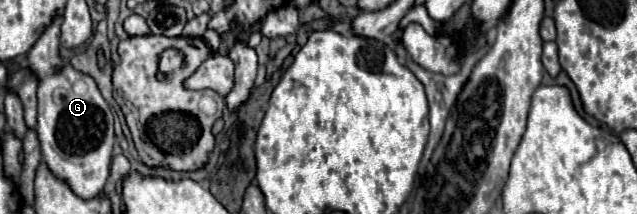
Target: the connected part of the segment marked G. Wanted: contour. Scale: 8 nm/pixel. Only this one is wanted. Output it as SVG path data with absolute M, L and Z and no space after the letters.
M61 17L47 27L37 43L27 53L27 69L37 77L37 135L41 141L43 161L59 179L65 179L71 189L83 197L95 197L107 183L111 151L113 151L113 113L93 77L71 67L59 51Z

